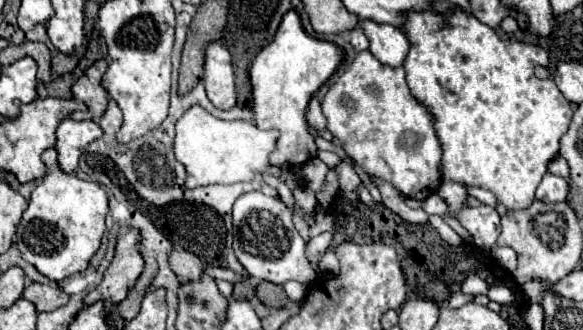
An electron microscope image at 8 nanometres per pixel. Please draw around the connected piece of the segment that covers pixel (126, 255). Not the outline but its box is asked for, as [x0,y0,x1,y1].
[85,228,143,306]

